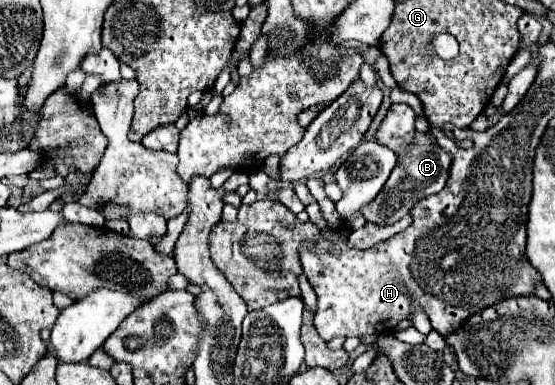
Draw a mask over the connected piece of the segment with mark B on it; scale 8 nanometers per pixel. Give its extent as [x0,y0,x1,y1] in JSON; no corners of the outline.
[360,143,450,225]

